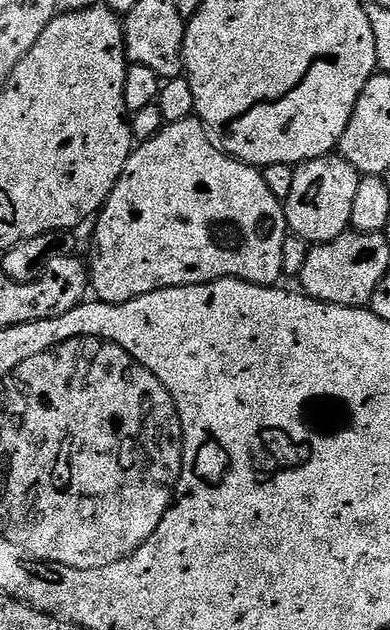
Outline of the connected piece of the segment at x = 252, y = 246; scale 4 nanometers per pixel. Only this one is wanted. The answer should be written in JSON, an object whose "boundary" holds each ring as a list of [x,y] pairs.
{"boundary":[[[196,116],[183,119],[179,123],[167,123],[151,139],[140,142],[123,167],[123,175],[115,183],[111,195],[96,214],[97,230],[93,233],[93,265],[88,266],[92,292],[97,292],[96,300],[106,305],[127,303],[131,299],[139,299],[143,295],[151,295],[151,291],[159,291],[167,287],[183,287],[184,285],[202,285],[219,279],[234,277],[247,283],[273,287],[282,279],[283,243],[290,236],[289,224],[285,221],[284,204],[275,195],[271,195],[265,182],[265,174],[256,165],[248,165],[229,156],[224,149],[215,144],[214,138]]]}

